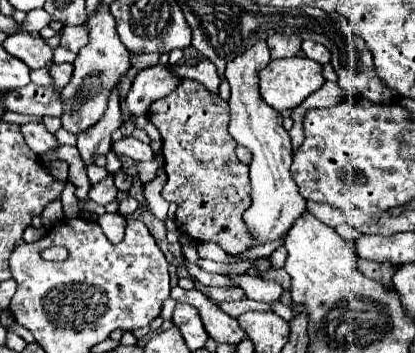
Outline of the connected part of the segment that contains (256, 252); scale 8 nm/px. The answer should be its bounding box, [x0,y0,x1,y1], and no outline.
[236,236,285,260]

